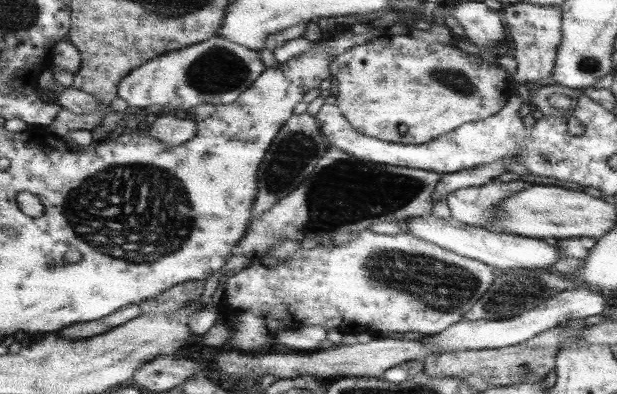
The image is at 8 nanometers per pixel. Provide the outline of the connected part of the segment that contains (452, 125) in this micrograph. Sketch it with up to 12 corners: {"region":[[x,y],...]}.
{"region":[[406,34],[336,56],[354,129],[419,145],[506,104],[487,57]]}

